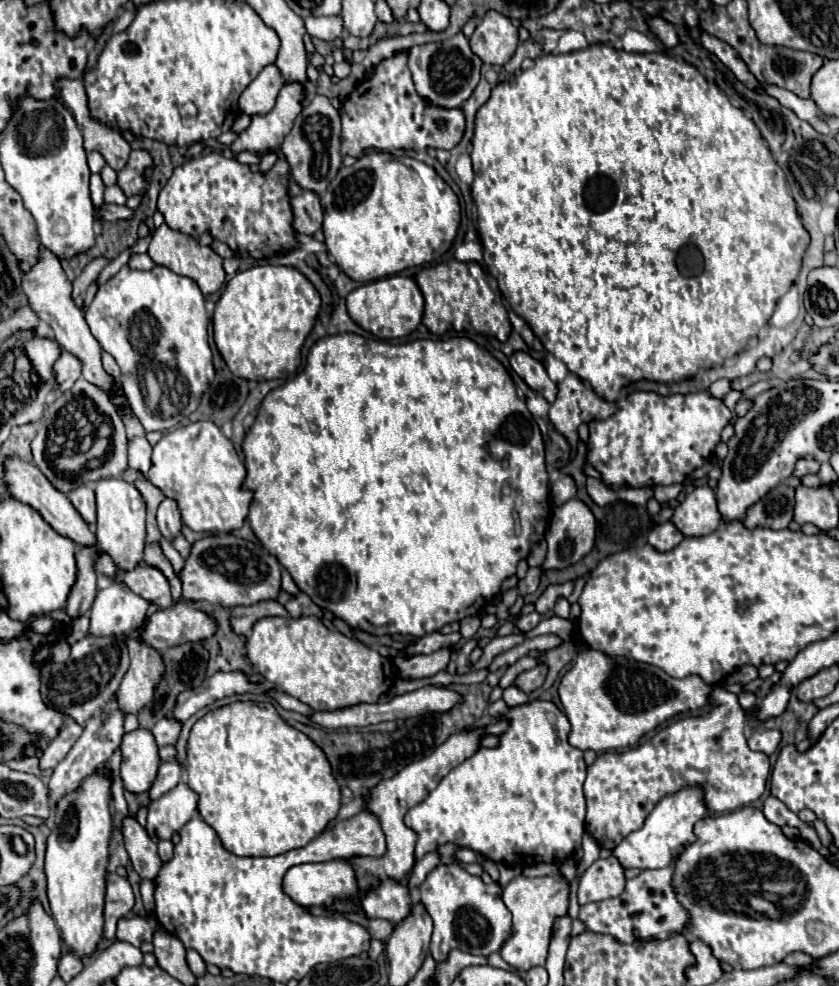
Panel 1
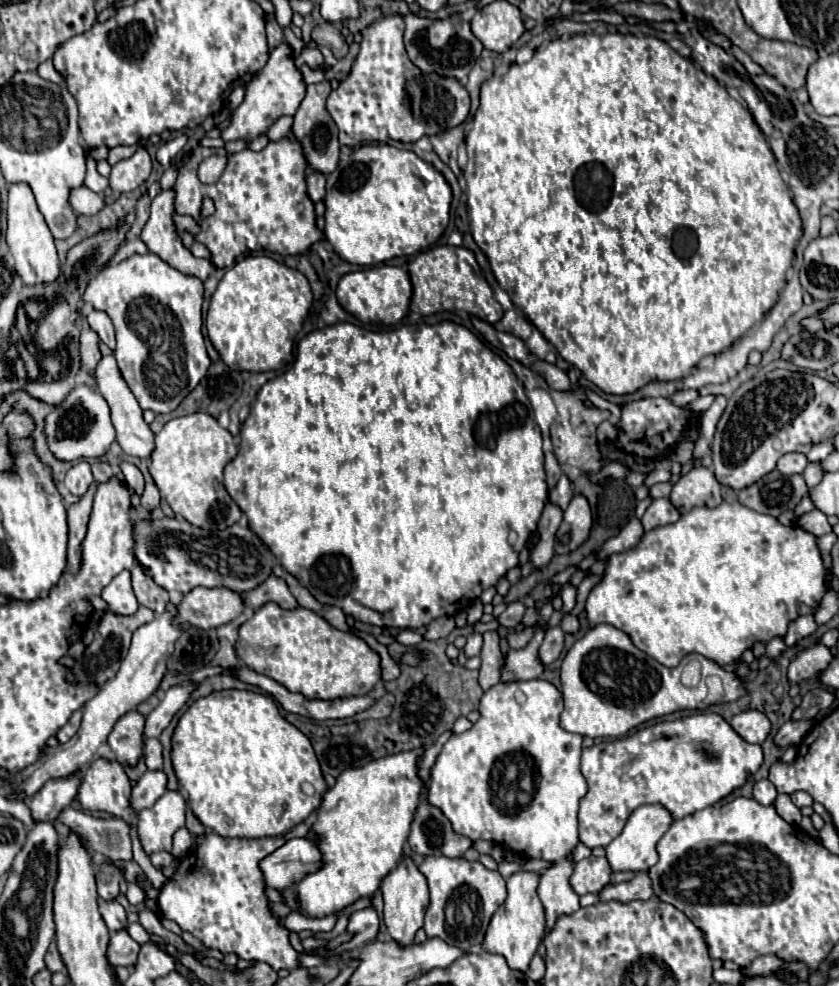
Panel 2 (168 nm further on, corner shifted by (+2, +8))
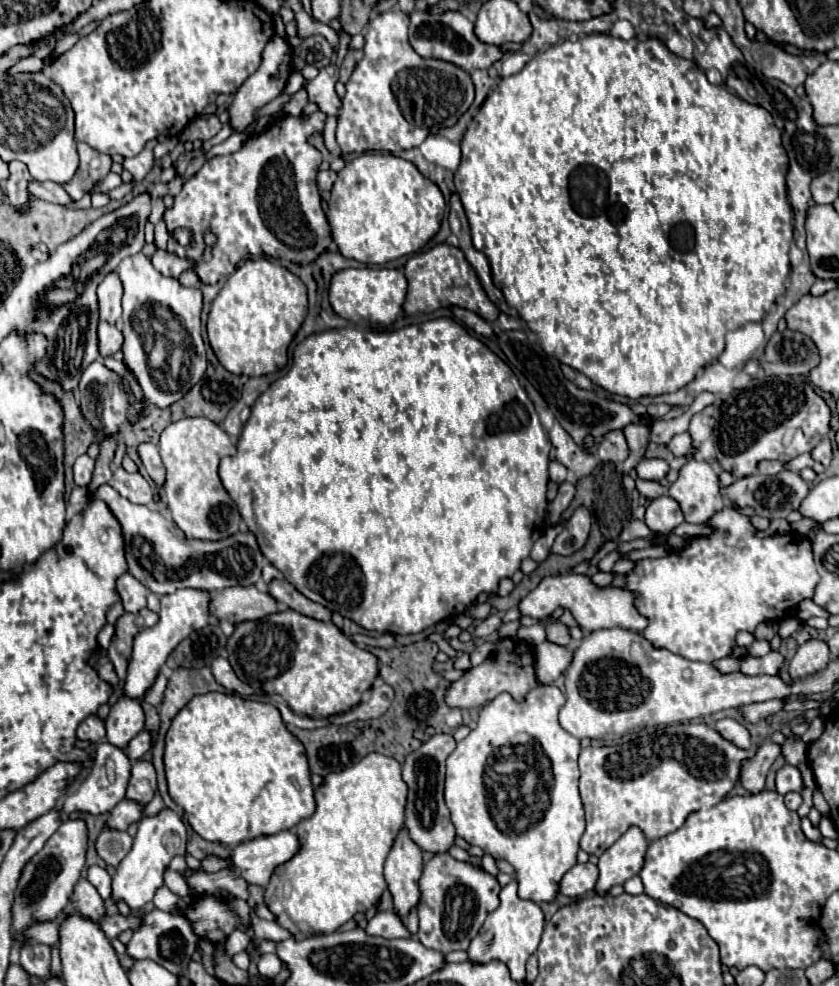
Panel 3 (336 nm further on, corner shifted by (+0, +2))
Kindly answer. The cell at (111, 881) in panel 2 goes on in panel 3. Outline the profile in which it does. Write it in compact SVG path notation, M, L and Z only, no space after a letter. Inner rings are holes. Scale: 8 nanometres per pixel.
M90 866L88 868L88 882L98 890L98 894L108 900L112 896L112 876L100 868L100 866Z

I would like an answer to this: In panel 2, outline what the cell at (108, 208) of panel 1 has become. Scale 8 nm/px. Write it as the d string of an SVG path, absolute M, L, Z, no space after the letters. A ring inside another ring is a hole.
M80 186L80 188L72 188L70 190L70 196L68 196L68 204L74 212L78 214L94 214L98 212L98 208L104 208L104 202L102 202L102 196L96 194L96 192L90 192L86 186Z

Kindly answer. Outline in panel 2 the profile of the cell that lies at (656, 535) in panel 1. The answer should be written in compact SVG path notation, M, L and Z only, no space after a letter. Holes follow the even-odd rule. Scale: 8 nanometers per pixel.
M658 498L658 500L652 500L652 504L646 508L642 526L646 532L650 532L654 528L672 524L674 520L678 520L678 516L680 516L680 512L674 508L674 504L668 498Z

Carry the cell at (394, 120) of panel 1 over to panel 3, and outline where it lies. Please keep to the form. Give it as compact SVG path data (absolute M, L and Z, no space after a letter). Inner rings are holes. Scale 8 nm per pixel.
M384 12L378 14L366 32L364 58L356 64L350 80L346 82L346 94L342 98L342 114L338 116L336 140L344 154L366 152L366 150L388 150L400 152L420 146L428 134L438 134L442 128L450 128L474 102L474 84L470 74L462 68L442 62L420 58L408 42L408 14Z

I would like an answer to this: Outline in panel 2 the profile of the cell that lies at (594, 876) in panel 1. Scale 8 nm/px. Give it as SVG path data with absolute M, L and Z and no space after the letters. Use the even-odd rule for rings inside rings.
M590 856L576 864L570 876L570 886L578 896L586 892L600 892L610 882L610 874L610 864L606 864L604 856Z

